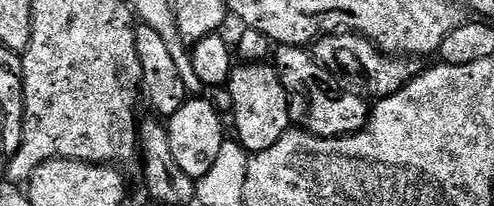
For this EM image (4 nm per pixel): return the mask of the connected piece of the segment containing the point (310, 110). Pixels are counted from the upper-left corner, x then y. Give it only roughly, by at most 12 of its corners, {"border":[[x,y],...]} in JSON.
{"border":[[281,45],[274,64],[295,128],[349,137],[369,102],[336,89],[307,48]]}

